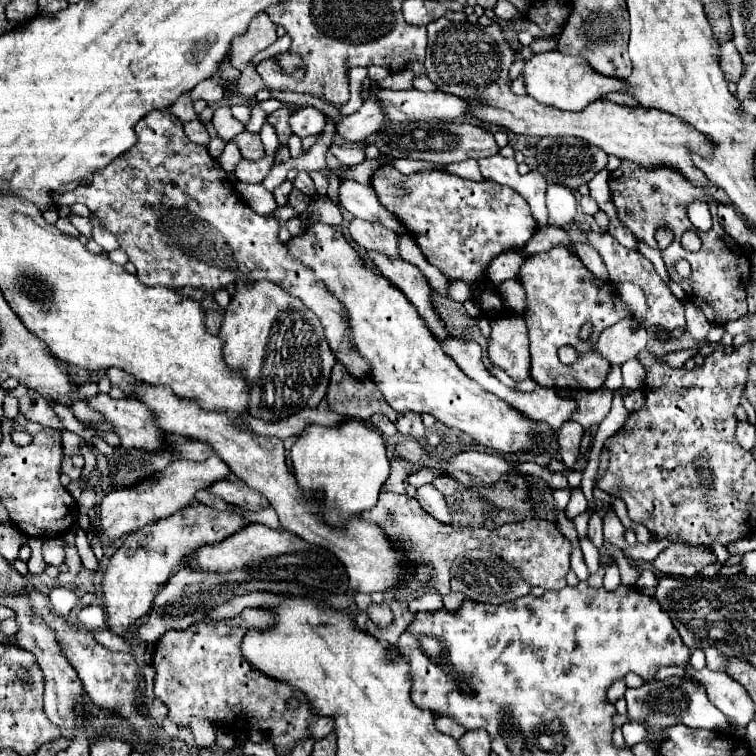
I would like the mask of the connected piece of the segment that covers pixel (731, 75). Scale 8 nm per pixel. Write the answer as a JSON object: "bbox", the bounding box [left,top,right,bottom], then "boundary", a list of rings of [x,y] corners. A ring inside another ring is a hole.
{"bbox":[720,41,742,83],"boundary":[[[726,41],[726,43],[720,43],[720,51],[722,51],[722,71],[724,71],[724,77],[732,83],[736,83],[740,77],[742,77],[742,57],[738,55],[738,49],[734,47],[732,41]]]}

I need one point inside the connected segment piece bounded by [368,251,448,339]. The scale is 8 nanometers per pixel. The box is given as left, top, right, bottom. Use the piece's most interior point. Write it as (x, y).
(406, 277)

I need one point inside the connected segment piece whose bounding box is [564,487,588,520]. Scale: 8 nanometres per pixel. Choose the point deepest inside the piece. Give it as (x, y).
(577, 504)

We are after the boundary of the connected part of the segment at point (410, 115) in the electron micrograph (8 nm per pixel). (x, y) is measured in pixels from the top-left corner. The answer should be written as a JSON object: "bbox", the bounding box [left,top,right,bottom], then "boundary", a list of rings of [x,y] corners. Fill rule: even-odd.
{"bbox":[362,89,466,123],"boundary":[[[380,89],[380,91],[362,91],[362,99],[366,101],[370,95],[380,101],[386,117],[390,121],[402,123],[402,121],[430,121],[430,119],[456,119],[462,117],[466,111],[466,101],[442,91],[418,91],[418,89],[406,89],[406,91],[392,91],[392,89]]]}

